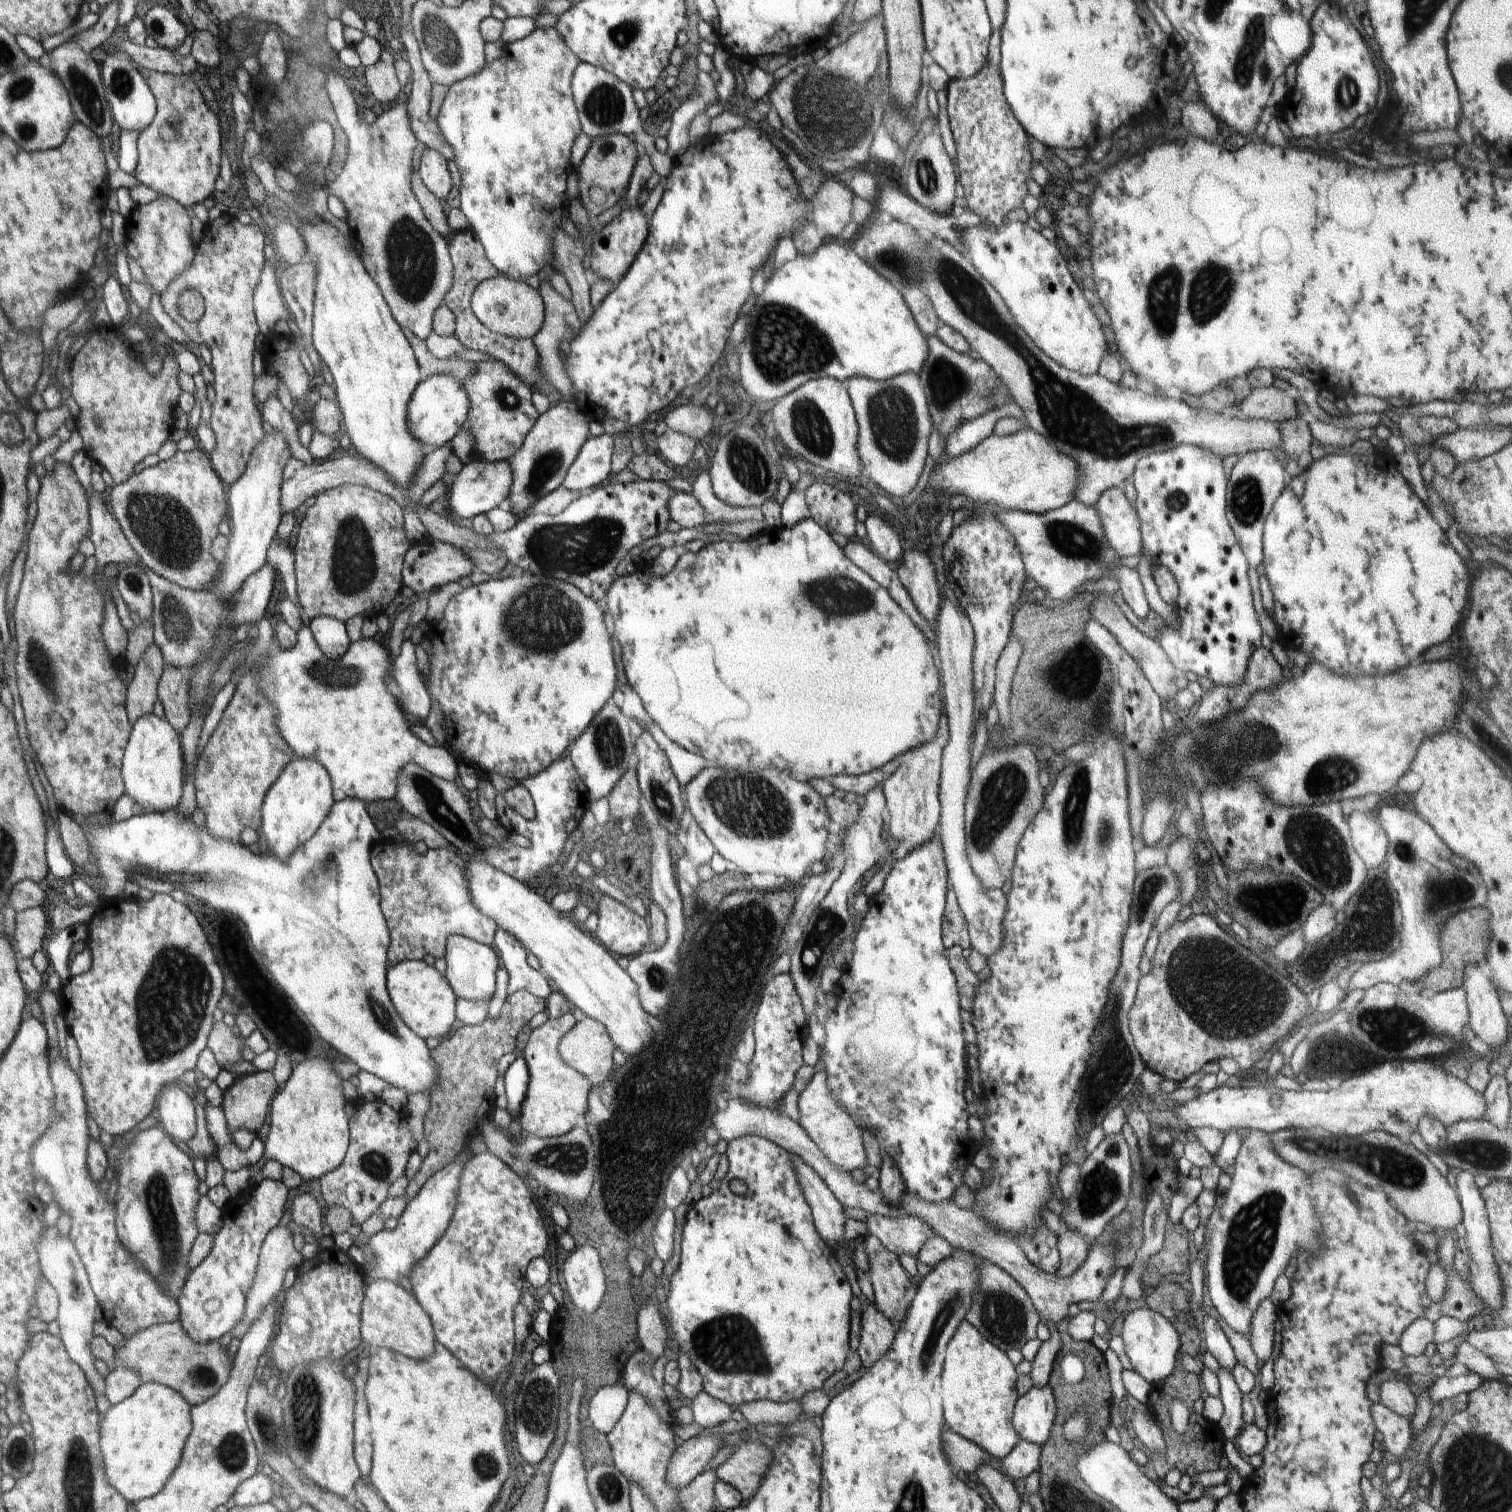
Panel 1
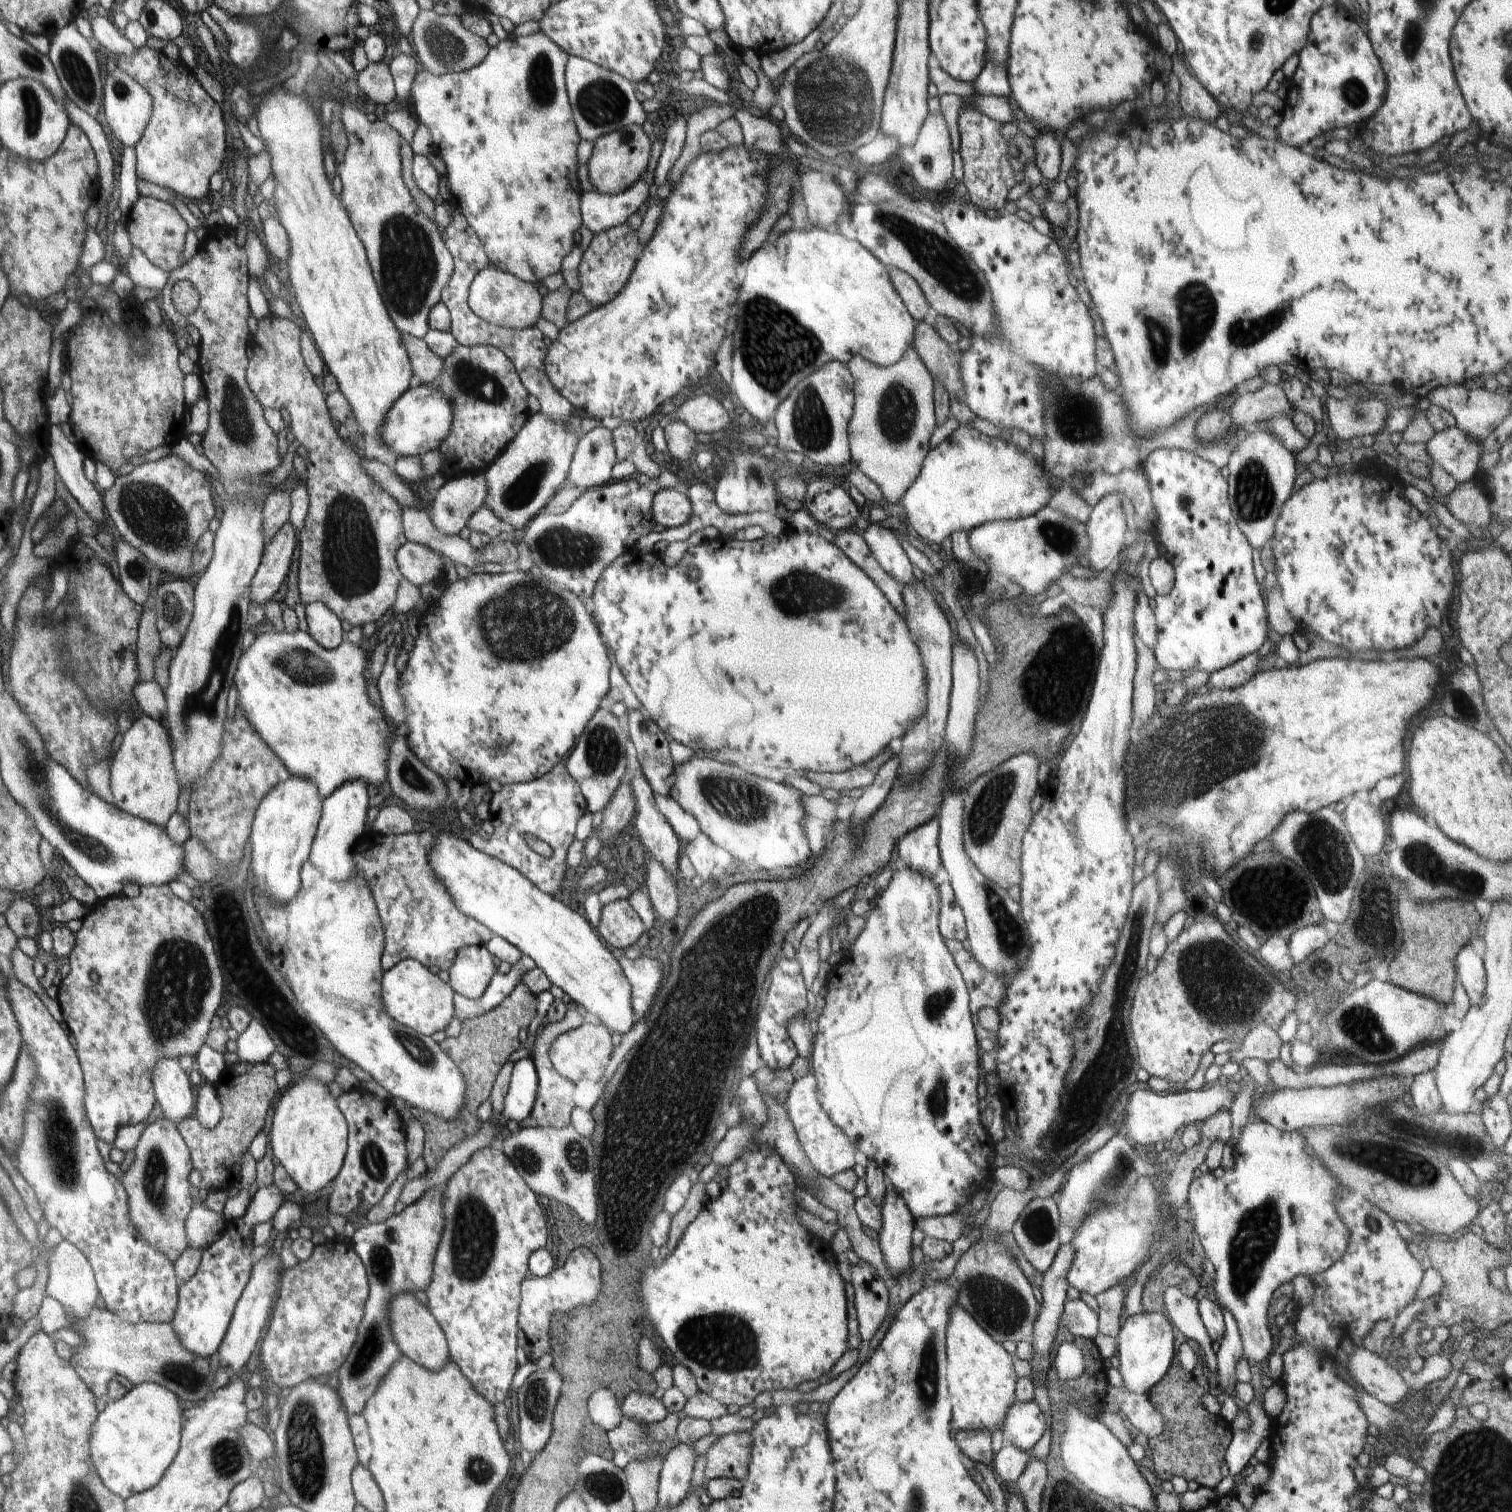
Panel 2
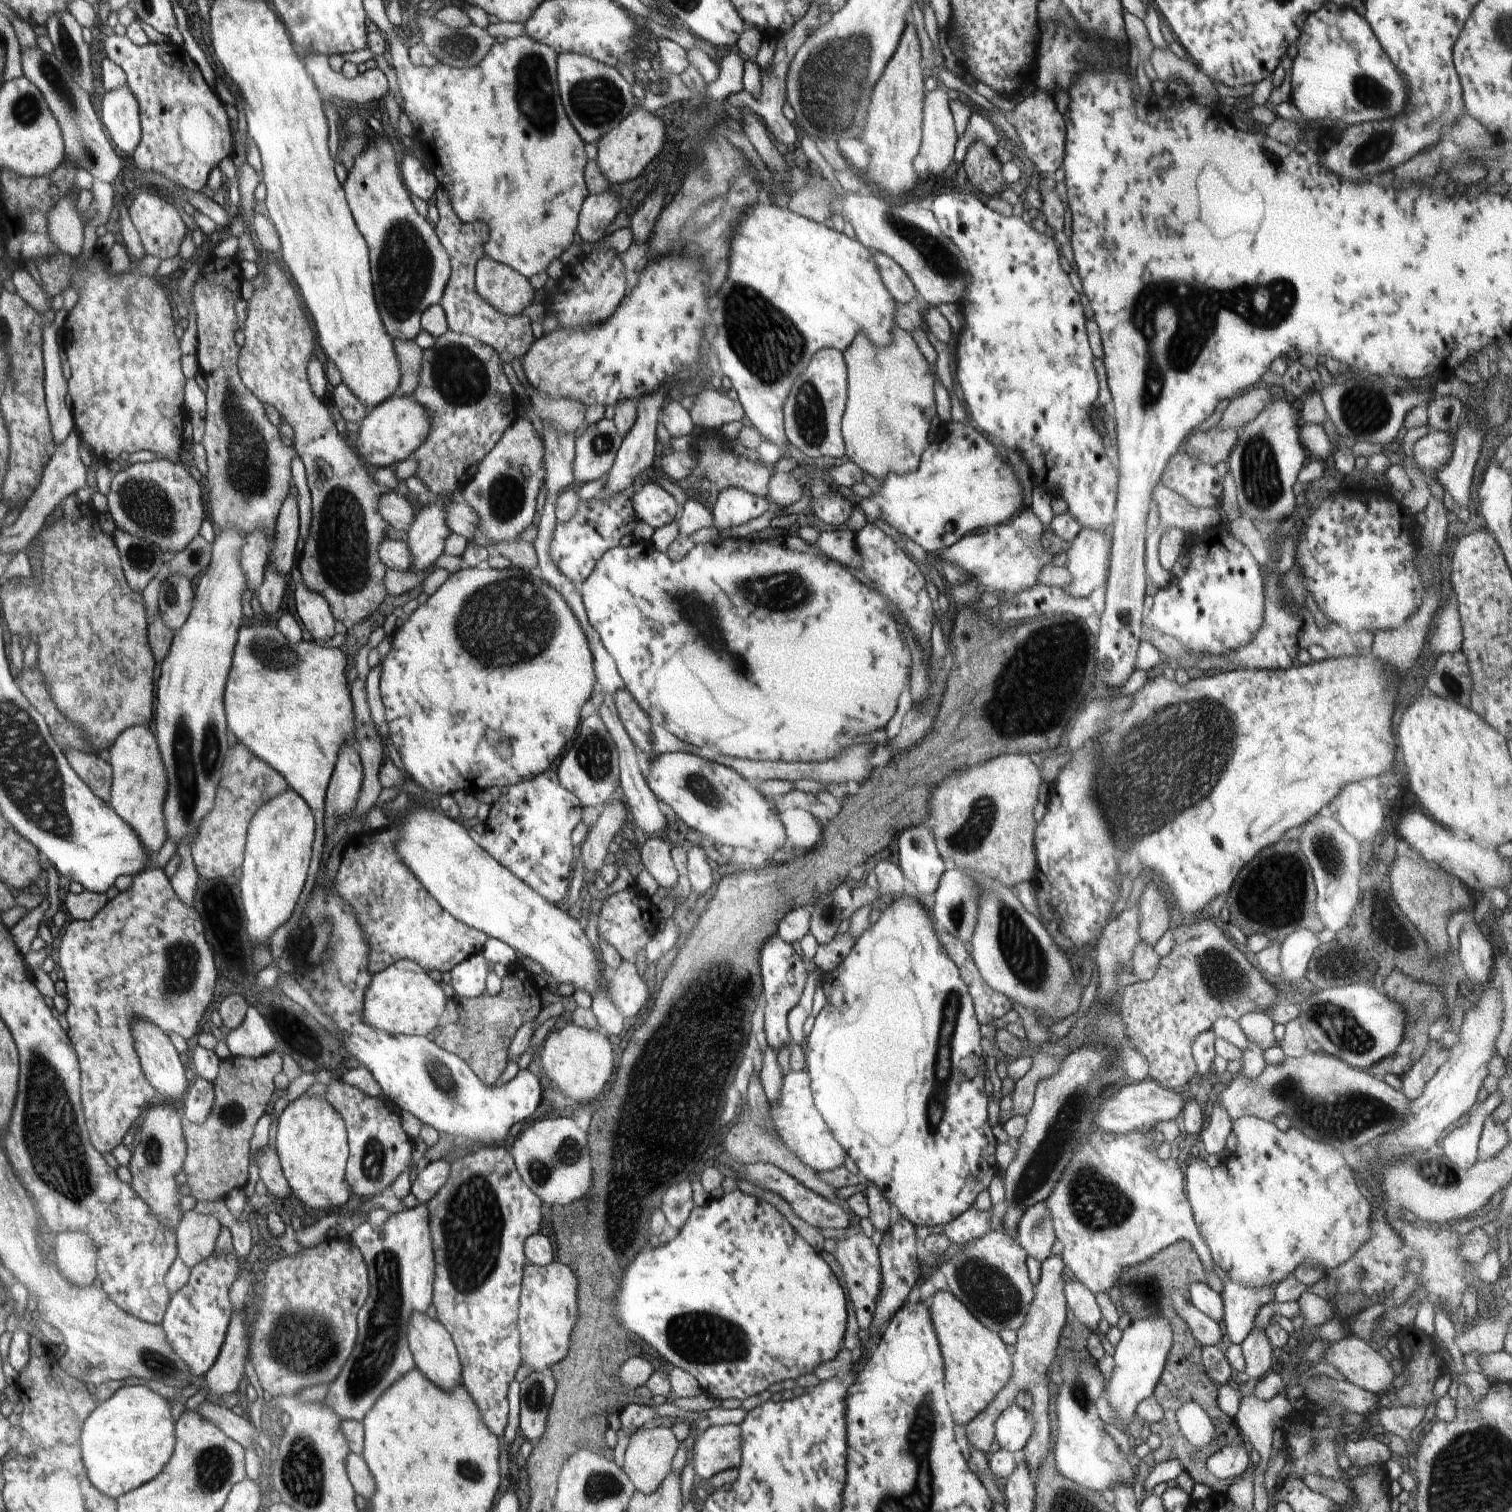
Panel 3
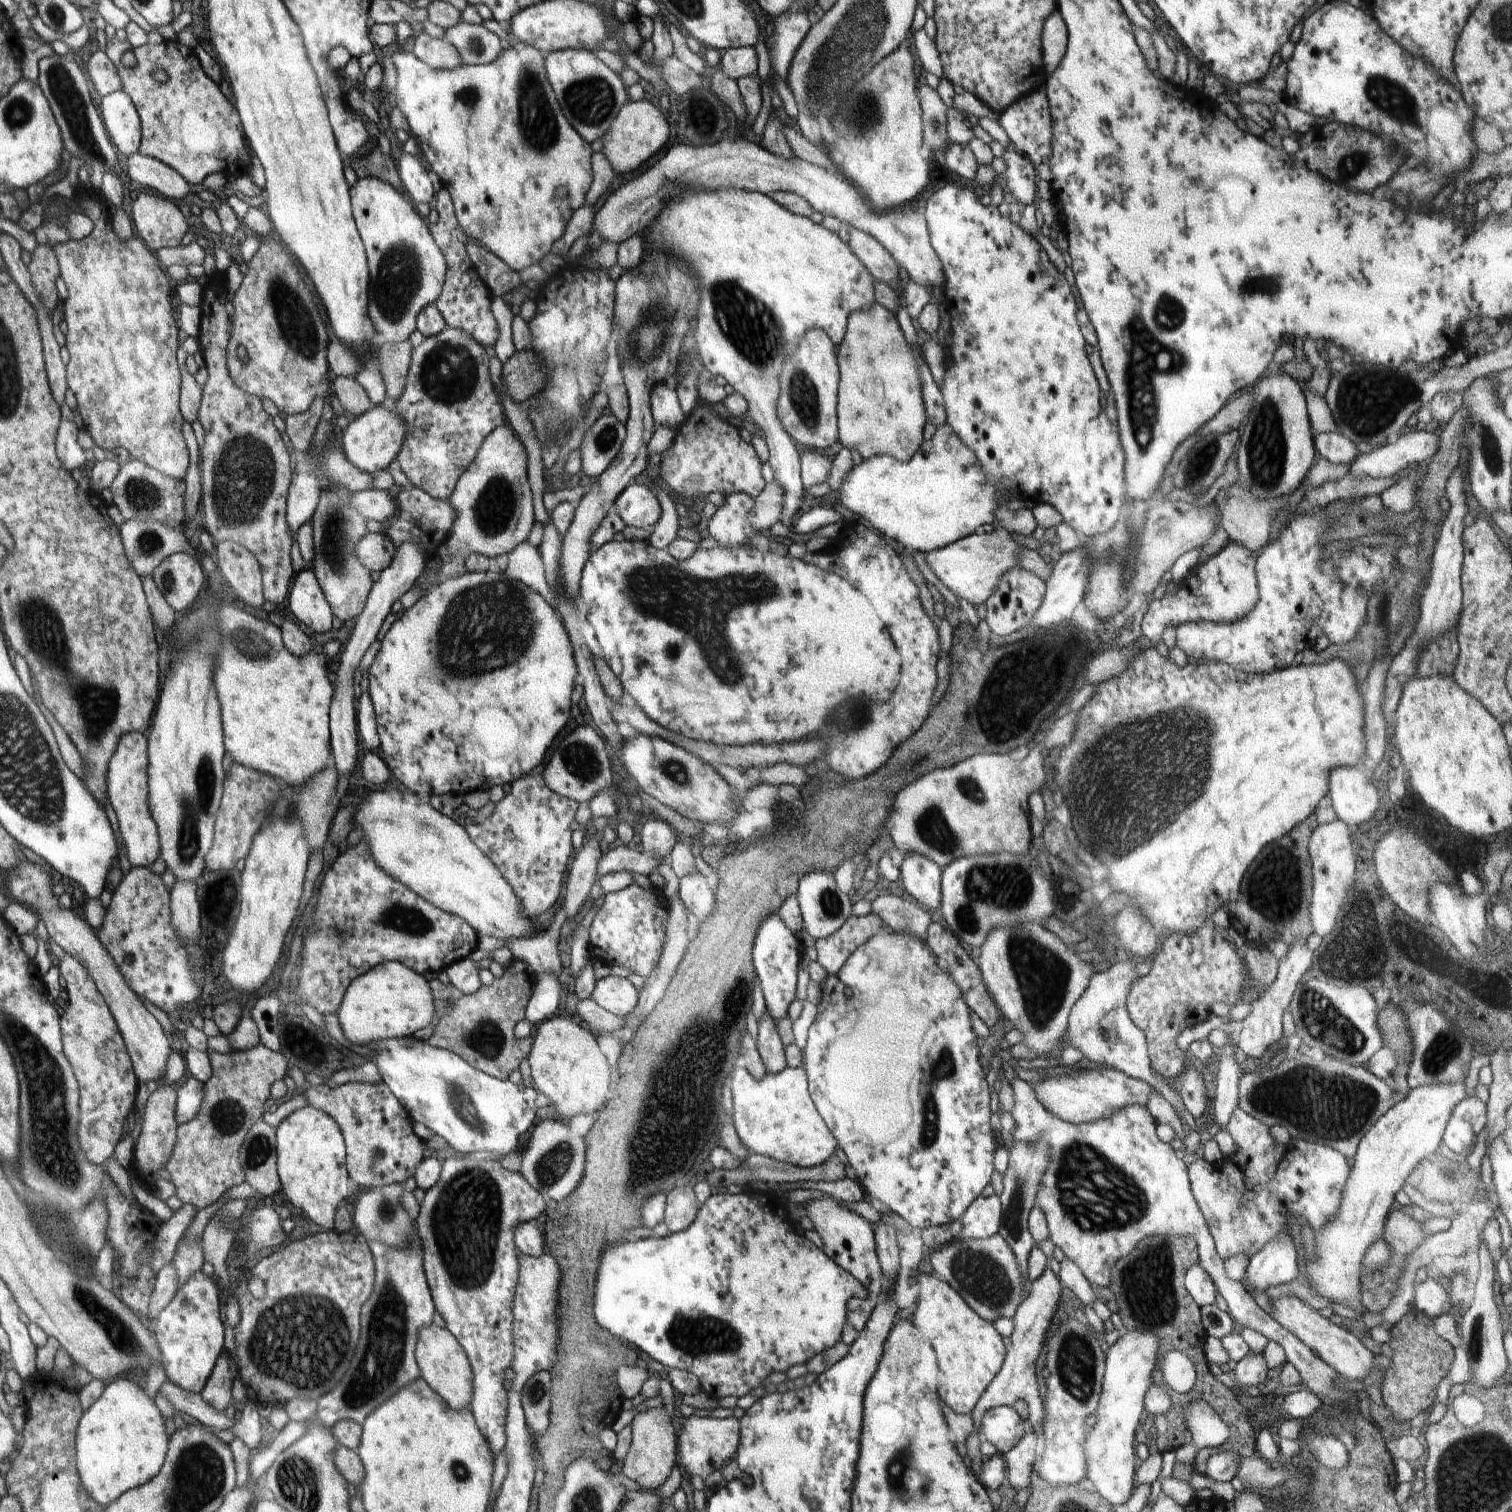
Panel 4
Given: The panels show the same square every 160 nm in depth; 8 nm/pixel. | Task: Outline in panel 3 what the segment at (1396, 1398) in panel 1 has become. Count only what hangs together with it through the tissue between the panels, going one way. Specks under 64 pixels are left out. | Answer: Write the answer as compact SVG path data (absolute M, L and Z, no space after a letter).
M1350 1334L1329 1343L1321 1360L1335 1366L1351 1383L1378 1398L1392 1388L1394 1371L1380 1352L1365 1340Z

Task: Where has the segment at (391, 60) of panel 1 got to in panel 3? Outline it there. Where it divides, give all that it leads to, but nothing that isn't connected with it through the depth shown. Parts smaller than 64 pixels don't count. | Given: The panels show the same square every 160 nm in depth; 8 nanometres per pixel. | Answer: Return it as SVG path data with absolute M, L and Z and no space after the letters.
M308 54L303 63L324 102L328 102L332 96L338 96L342 100L362 103L376 100L380 103L390 90L386 75L378 67L367 69L354 79L347 79L341 72L334 72L330 68L326 55Z

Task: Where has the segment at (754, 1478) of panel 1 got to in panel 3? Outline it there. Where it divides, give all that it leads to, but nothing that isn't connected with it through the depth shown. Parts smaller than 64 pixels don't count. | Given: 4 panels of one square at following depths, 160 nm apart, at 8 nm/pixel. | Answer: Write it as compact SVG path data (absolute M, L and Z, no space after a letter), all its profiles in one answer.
M738 1425L708 1427L695 1444L692 1464L697 1480L705 1483L714 1475L741 1465L742 1435Z

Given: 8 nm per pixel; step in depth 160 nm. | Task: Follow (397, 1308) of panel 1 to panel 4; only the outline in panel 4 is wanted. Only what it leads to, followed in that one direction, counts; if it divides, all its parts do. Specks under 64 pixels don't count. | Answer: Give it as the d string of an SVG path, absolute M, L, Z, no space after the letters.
M434 1323L419 1328L415 1344L415 1359L421 1377L435 1390L450 1408L457 1411L468 1409L473 1397L473 1372L470 1361L460 1343L446 1327L438 1327Z

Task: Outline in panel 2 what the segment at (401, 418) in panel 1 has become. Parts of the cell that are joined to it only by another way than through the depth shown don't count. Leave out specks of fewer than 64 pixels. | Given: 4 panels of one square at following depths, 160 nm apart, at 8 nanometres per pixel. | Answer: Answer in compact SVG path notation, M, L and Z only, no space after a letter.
M281 85L277 86L266 94L255 117L258 125L256 133L271 156L272 176L276 184L274 206L290 239L290 258L287 260L289 281L293 284L297 304L304 314L306 326L312 332L317 349L328 370L334 375L339 391L349 402L358 431L363 436L372 436L380 446L385 446L381 439L381 427L386 415L402 394L415 385L409 354L401 332L384 306L364 245L352 226L345 206L334 196L332 182L324 172L322 154L325 153L322 151L322 122L318 110L306 94L294 96L288 91L281 92L281 88Z

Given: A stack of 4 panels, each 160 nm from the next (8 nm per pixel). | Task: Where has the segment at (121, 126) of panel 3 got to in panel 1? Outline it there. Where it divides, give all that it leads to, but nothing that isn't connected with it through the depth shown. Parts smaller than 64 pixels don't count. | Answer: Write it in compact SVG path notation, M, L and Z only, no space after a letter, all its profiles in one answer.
M110 52L101 66L101 79L111 108L113 121L117 122L122 130L143 131L152 124L157 113L157 102L148 83L140 74L138 64L132 62L132 60L118 59L114 56L114 52Z

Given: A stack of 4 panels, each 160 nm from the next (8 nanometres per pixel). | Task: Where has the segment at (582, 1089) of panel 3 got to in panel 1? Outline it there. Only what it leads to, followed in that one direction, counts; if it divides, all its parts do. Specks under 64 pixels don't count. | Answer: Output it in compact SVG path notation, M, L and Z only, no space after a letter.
M588 1016L578 1021L558 1045L562 1060L593 1083L612 1072L614 1048L608 1029Z

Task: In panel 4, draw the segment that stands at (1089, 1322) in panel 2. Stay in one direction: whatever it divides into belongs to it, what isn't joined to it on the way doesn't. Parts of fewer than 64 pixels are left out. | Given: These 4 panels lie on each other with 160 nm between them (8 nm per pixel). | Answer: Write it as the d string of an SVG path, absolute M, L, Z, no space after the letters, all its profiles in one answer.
M1068 1257L1060 1262L1060 1266L1061 1270L1058 1273L1058 1278L1060 1279L1061 1286L1076 1295L1076 1299L1080 1301L1082 1309L1084 1307L1092 1308L1093 1302L1097 1298L1092 1291L1092 1285L1086 1280L1080 1268Z

